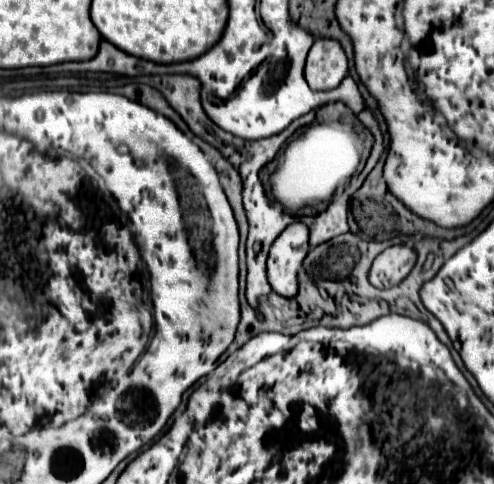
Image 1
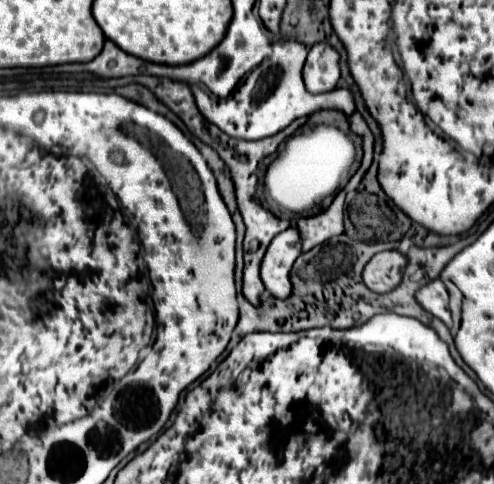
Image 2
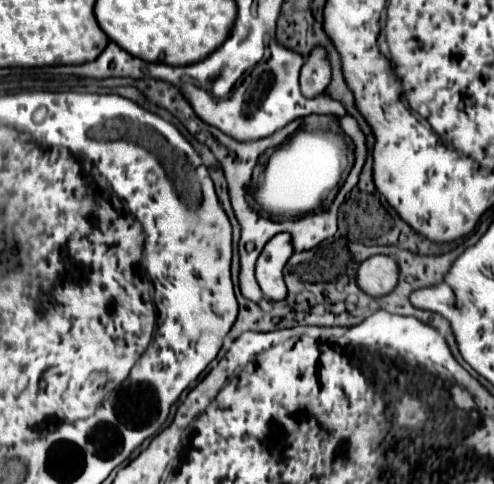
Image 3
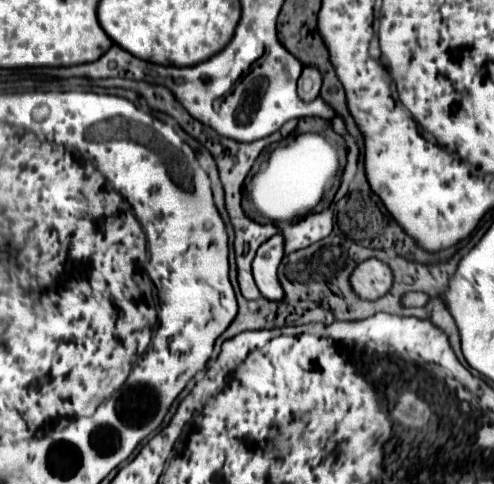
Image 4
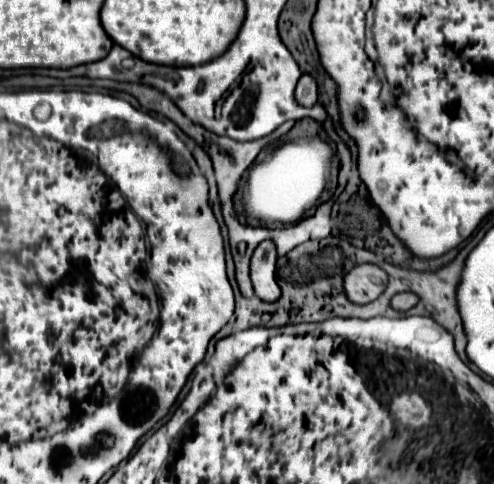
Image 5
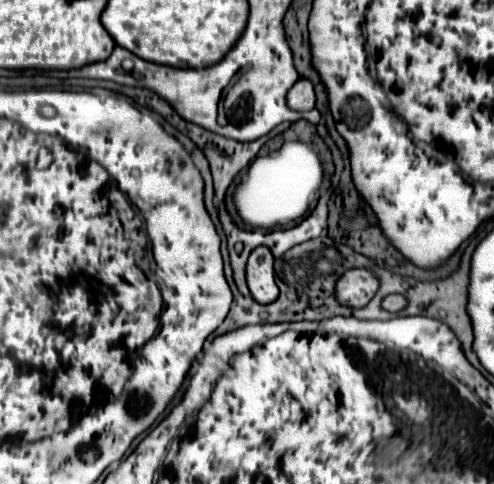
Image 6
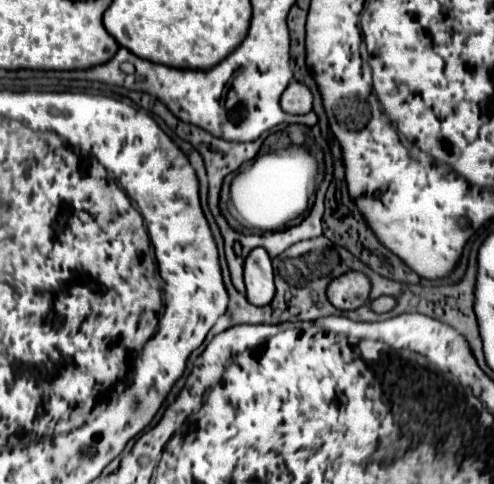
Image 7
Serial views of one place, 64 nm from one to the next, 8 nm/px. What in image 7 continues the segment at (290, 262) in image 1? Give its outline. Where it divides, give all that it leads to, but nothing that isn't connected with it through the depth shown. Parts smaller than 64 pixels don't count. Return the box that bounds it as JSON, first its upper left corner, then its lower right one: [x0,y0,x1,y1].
[244,248,274,306]

